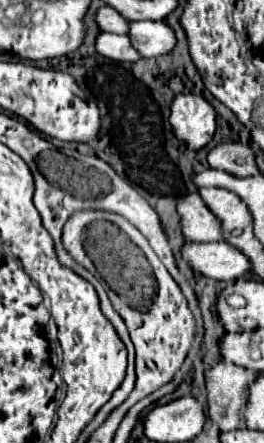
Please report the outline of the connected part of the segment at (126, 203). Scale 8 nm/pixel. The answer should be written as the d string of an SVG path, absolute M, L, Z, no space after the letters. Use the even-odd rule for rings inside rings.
M45 149L37 155L35 159L35 167L33 167L33 177L35 177L35 207L43 219L43 227L51 233L51 237L55 239L55 249L57 249L57 255L59 255L59 261L65 263L67 267L75 267L77 273L81 273L83 277L87 277L93 285L95 285L95 279L89 277L89 273L77 265L73 261L73 257L69 255L69 251L65 251L65 245L61 243L61 227L65 225L65 219L69 219L69 215L75 215L77 211L83 211L83 209L97 209L97 211L113 211L125 219L129 219L149 241L151 249L157 253L157 257L163 261L163 265L167 267L167 271L171 273L171 277L177 281L177 285L181 287L181 291L185 293L189 305L191 305L191 311L195 313L195 319L203 325L203 319L201 319L201 309L199 309L199 303L197 303L197 297L191 289L191 285L187 283L185 275L181 273L181 269L177 267L177 261L175 261L175 253L171 249L171 243L163 231L163 225L161 225L161 219L157 215L157 211L153 211L153 207L149 207L147 199L141 197L137 191L133 191L131 183L123 177L119 177L113 167L109 167L105 161L101 161L99 157L87 157L87 155L81 155L77 151L69 151L69 149ZM43 171L51 171L49 179L45 179Z

